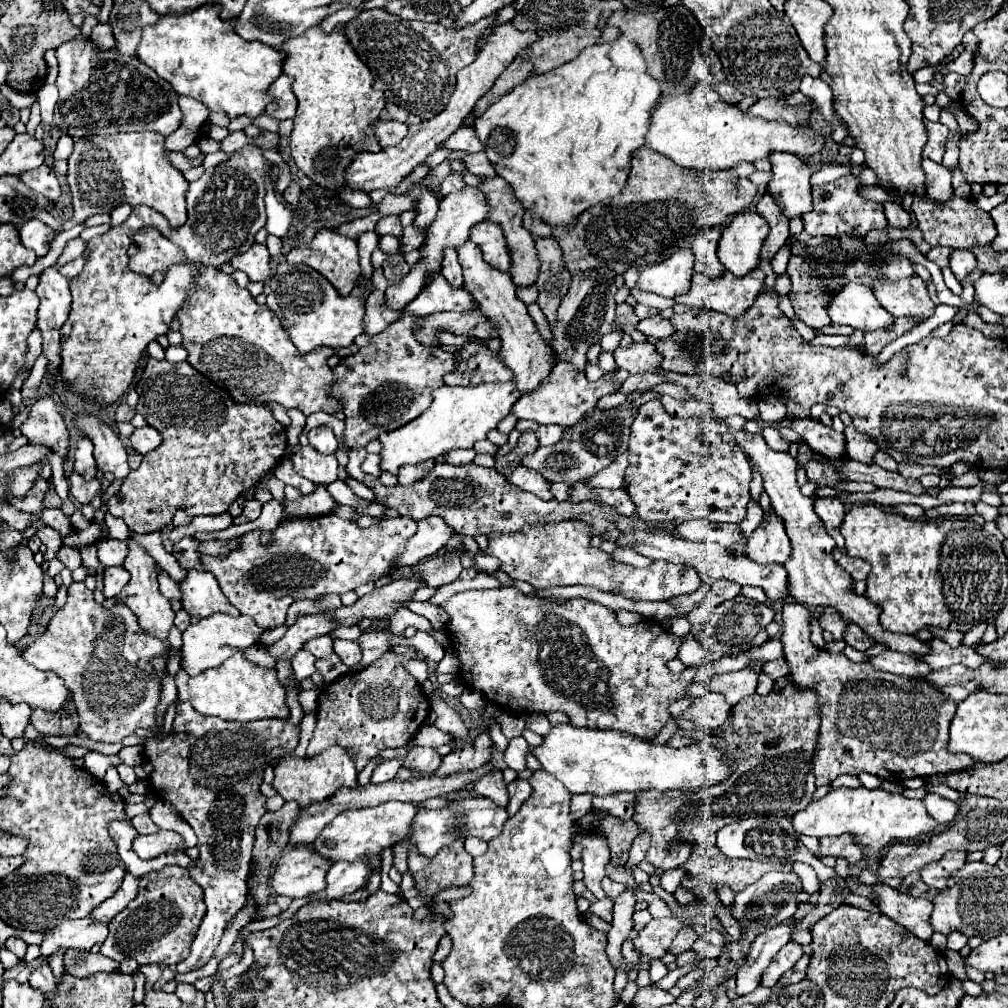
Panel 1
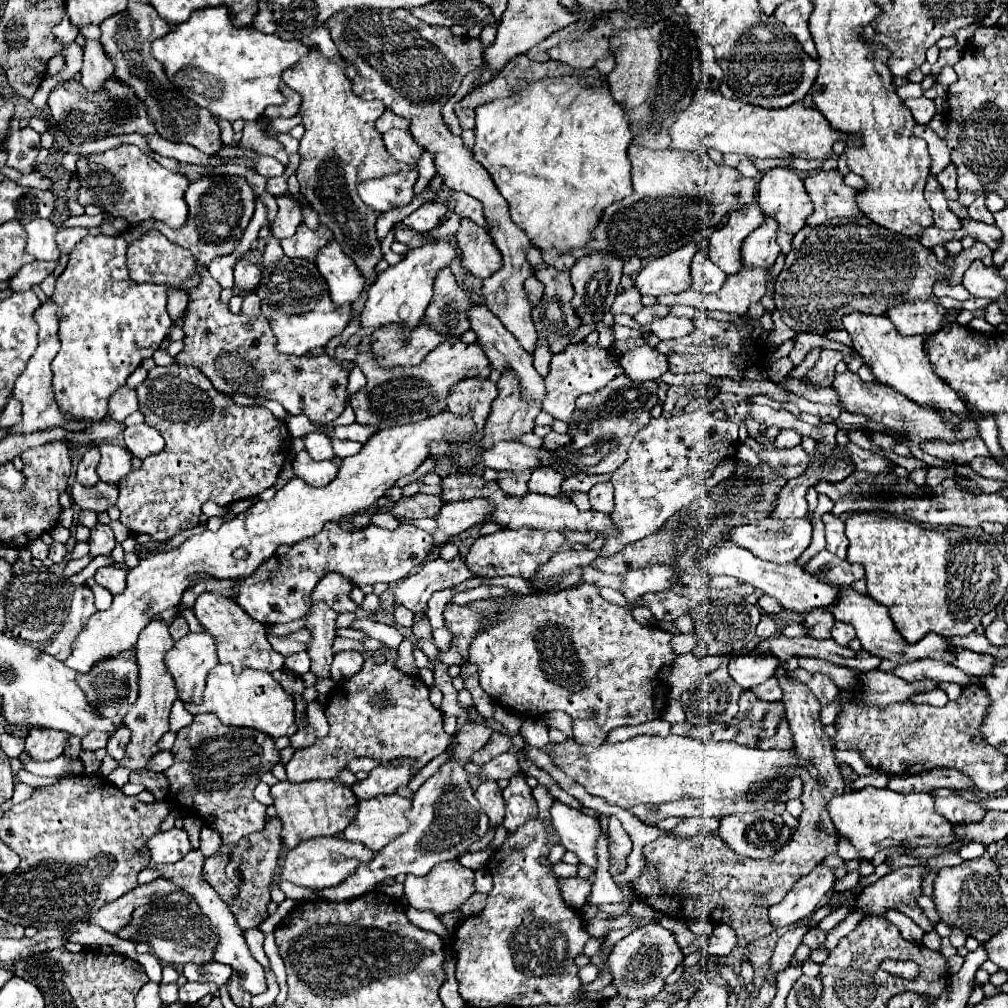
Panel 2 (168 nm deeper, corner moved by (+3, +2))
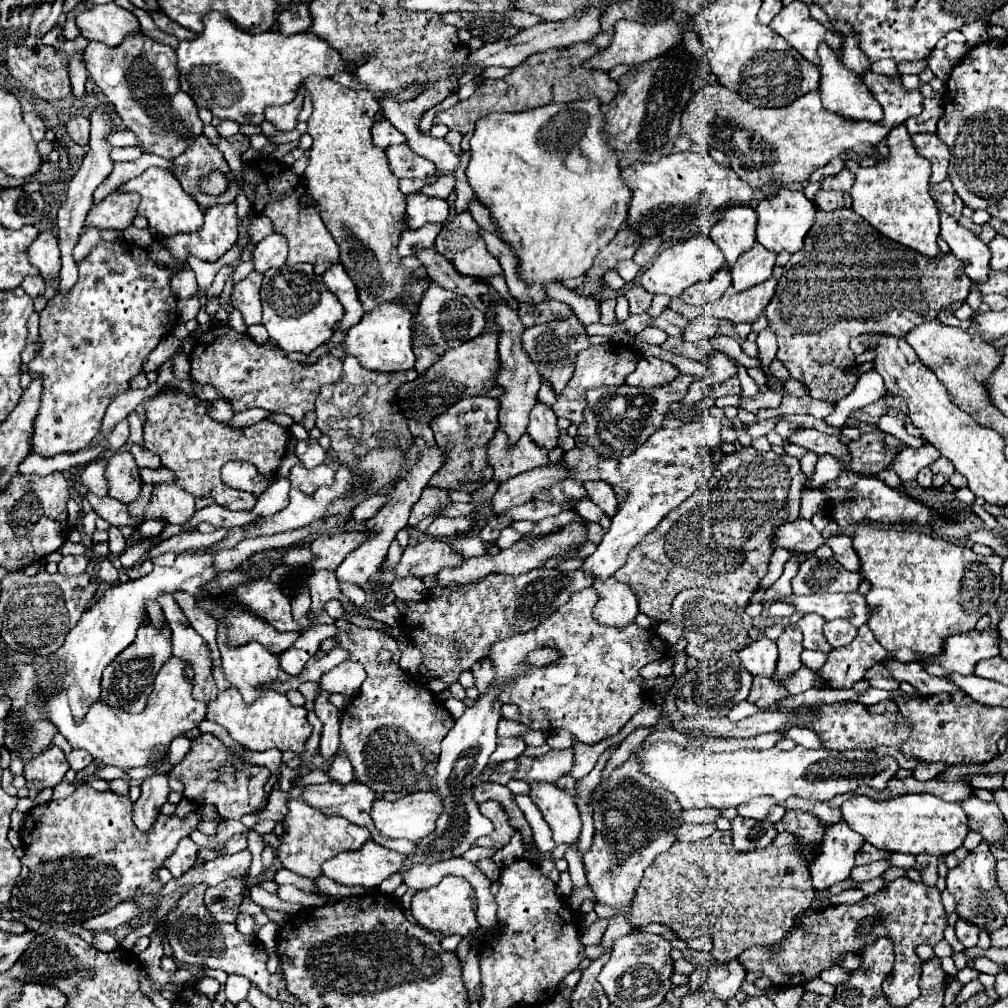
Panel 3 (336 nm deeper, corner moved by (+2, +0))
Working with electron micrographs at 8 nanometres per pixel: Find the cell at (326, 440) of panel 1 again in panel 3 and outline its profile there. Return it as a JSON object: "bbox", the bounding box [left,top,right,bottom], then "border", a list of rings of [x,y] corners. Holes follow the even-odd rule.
{"bbox":[296,440,326,468],"border":[[[300,440],[296,446],[296,454],[298,460],[306,466],[306,468],[314,468],[320,466],[326,460],[326,450],[316,442],[316,440]]]}

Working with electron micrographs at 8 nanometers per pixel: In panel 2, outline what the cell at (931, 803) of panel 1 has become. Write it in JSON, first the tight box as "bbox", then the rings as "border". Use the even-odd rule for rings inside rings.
{"bbox":[935,796,985,824],"border":[[[947,796],[947,798],[935,798],[935,808],[941,816],[945,816],[951,824],[959,822],[979,822],[985,814],[985,808],[979,804],[967,802],[961,796]]]}

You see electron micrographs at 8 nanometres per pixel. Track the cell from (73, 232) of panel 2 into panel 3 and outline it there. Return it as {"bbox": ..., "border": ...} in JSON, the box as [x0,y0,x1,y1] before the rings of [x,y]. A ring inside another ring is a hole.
{"bbox":[86,192,138,230],"border":[[[112,192],[100,202],[94,202],[86,218],[86,226],[116,228],[124,230],[132,226],[138,208],[138,194],[134,192]]]}

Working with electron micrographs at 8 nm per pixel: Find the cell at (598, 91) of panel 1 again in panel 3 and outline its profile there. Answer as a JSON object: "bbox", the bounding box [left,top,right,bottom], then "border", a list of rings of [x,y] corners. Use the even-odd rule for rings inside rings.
{"bbox":[466,102,630,284],"border":[[[568,102],[568,104],[550,104],[550,106],[540,106],[534,110],[526,112],[514,112],[514,114],[490,114],[482,120],[476,122],[474,136],[470,140],[470,164],[466,168],[468,184],[476,194],[476,200],[490,210],[490,216],[496,224],[496,228],[502,232],[502,242],[512,250],[512,254],[520,262],[520,276],[528,284],[548,284],[548,282],[564,282],[568,278],[578,278],[584,276],[584,270],[588,270],[598,256],[598,252],[614,238],[614,234],[620,230],[620,226],[626,220],[628,214],[628,204],[630,204],[630,190],[624,184],[620,170],[618,170],[618,158],[610,144],[606,142],[608,138],[602,134],[604,126],[604,114],[600,112],[600,102]]]}

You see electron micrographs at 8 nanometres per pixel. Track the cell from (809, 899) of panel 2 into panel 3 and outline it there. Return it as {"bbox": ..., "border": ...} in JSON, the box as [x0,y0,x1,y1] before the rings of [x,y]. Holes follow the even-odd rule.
{"bbox":[810,820,864,890],"border":[[[844,820],[828,826],[822,852],[810,866],[814,890],[824,890],[850,876],[854,868],[854,856],[862,848],[864,838],[858,836]]]}

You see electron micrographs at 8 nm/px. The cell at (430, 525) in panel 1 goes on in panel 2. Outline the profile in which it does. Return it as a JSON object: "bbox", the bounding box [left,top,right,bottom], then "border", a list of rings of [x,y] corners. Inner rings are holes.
{"bbox":[433,500,491,550],"border":[[[467,500],[467,502],[451,502],[443,504],[437,514],[437,530],[433,536],[433,550],[447,544],[459,532],[481,524],[485,516],[491,512],[491,504],[487,500]]]}

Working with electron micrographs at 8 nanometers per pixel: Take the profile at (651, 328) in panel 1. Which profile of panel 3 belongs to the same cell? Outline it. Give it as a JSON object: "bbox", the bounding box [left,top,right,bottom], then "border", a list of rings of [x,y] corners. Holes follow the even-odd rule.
{"bbox":[682,314,720,342],"border":[[[700,314],[696,320],[692,320],[692,322],[688,324],[688,328],[684,330],[682,338],[684,338],[686,342],[710,340],[712,336],[718,336],[718,334],[720,334],[718,326],[720,326],[720,320],[708,316],[708,314]]]}

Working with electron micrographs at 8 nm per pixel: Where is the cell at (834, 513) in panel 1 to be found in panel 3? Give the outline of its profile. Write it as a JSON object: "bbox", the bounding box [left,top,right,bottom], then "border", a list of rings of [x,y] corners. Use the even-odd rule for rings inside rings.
{"bbox":[826,534,860,572],"border":[[[838,534],[826,540],[826,544],[832,548],[834,558],[848,570],[848,572],[860,572],[858,554],[852,548],[852,538],[846,534]]]}

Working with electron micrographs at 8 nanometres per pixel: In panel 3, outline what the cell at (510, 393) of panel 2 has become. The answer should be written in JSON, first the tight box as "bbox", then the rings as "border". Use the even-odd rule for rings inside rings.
{"bbox":[488,432,550,484],"border":[[[496,432],[488,446],[488,462],[494,468],[492,480],[498,484],[506,482],[512,476],[530,472],[538,466],[550,466],[546,450],[538,448],[528,434],[520,438],[520,442],[512,448],[508,446],[508,438],[502,432]]]}

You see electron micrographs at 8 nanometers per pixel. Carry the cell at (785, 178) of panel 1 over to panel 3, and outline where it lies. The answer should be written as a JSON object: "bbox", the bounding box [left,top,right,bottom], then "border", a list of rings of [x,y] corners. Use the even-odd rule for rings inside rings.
{"bbox":[756,190,814,254],"border":[[[778,190],[778,194],[772,200],[762,200],[756,206],[756,214],[758,214],[758,226],[756,226],[756,238],[758,242],[770,250],[780,254],[782,250],[794,254],[798,250],[802,250],[804,246],[804,236],[808,234],[808,230],[814,224],[814,204],[796,190]]]}

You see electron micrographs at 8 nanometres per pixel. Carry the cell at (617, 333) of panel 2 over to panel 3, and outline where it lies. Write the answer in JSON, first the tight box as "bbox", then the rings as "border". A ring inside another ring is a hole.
{"bbox":[638,327,668,346],"border":[[[648,327],[646,330],[642,330],[640,334],[638,334],[638,338],[642,338],[642,340],[646,340],[648,344],[656,344],[656,346],[660,346],[668,336],[666,336],[666,332],[664,330],[660,330],[660,328]]]}

